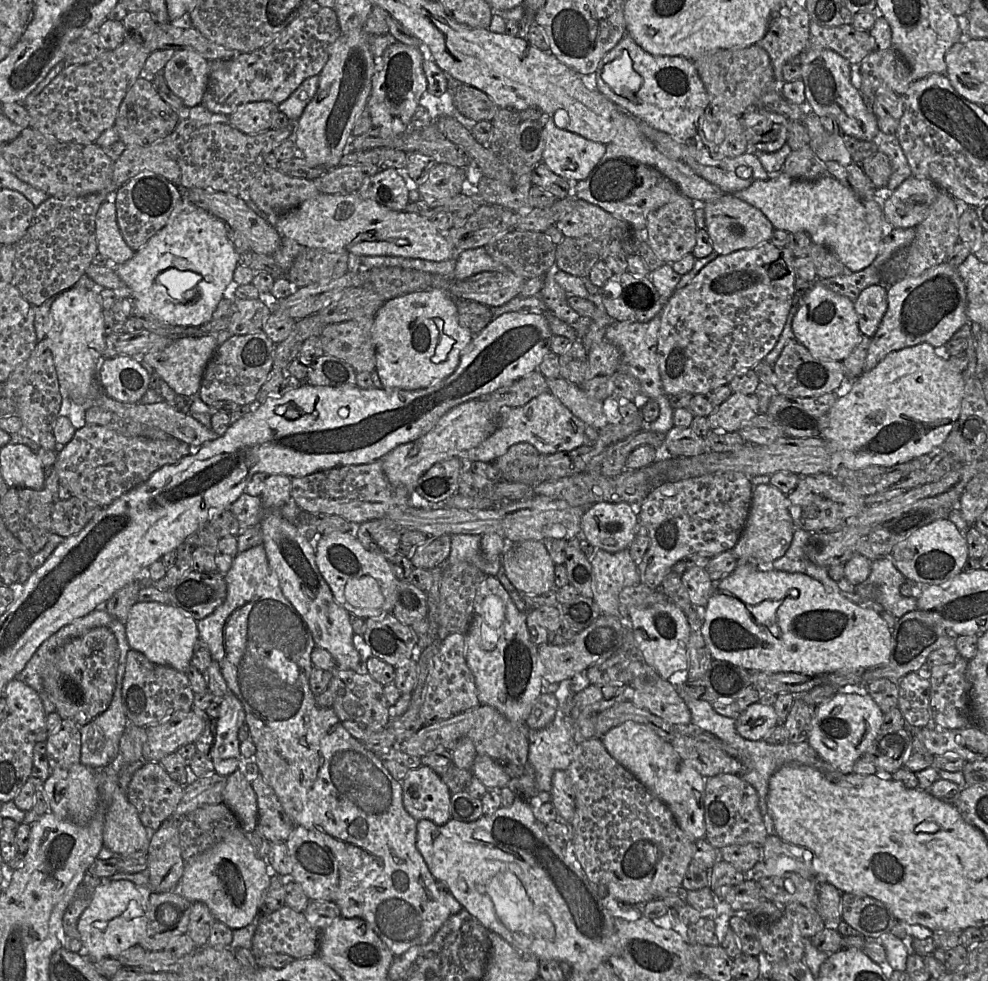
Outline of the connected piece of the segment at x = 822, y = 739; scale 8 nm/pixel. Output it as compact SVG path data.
M837 691L829 700L816 706L807 742L818 756L842 774L853 773L853 767L867 751L883 726L884 713L868 694Z

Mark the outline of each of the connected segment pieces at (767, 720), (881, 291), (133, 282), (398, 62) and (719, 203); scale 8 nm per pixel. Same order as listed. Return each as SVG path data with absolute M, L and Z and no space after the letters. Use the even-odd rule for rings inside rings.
M751 704L735 719L737 733L746 740L760 741L778 725L772 705Z
M883 284L869 286L854 301L860 332L869 338L875 335L887 311L886 287Z
M183 197L167 224L153 235L141 249L135 251L130 260L114 267L119 277L130 289L132 300L137 309L171 325L200 326L212 319L218 303L231 290L231 282L238 264L239 253L227 236L226 223ZM170 268L188 270L201 275L201 280L189 302L181 303L173 299L168 294L166 287L157 282L158 276Z
M396 41L376 60L372 90L367 106L372 126L384 129L392 136L401 136L410 129L410 122L420 100L427 93L427 79L423 70L423 55L418 47Z
M730 192L703 204L705 225L718 255L748 249L770 240L774 227L761 210L737 198Z

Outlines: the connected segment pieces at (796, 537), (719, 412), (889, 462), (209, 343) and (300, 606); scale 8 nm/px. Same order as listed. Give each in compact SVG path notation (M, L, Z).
M795 529L791 544L785 554L768 566L777 571L797 572L808 575L820 581L833 592L845 596L845 591L839 586L840 581L837 582L829 576L828 568L818 566L806 557L805 546L810 535L809 531Z
M733 392L709 416L714 432L736 432L759 413L759 399L754 394Z
M921 343L913 347L906 347L893 351L884 357L873 369L863 371L860 376L852 381L847 380L844 386L835 391L838 398L829 412L827 425L822 431L821 436L819 436L827 442L831 451L830 473L828 474L833 474L840 467L857 470L868 466L894 466L896 464L909 462L913 458L922 455L936 454L942 449L944 441L953 429L960 415L965 391L965 379L962 372L963 371L959 371L947 359L941 357L939 352L936 352L932 345Z
M216 336L175 338L164 349L147 353L139 360L147 362L179 395L194 397L202 384L202 377L211 357L218 348Z
M269 475L260 496L265 509L259 526L269 566L276 574L283 595L298 611L313 636L315 645L327 650L335 659L338 670L358 671L362 664L353 645L351 613L338 604L333 592L321 575L315 561L315 547L298 532L297 526L285 519L279 509L291 499L291 478L285 475Z

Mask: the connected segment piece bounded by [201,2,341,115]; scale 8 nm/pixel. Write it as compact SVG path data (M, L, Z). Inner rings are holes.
M316 2L291 21L271 42L258 50L237 53L230 59L210 61L209 80L201 104L214 113L230 115L241 104L255 101L271 101L280 105L307 78L320 74L330 50L340 36L341 30L333 8L323 7Z

